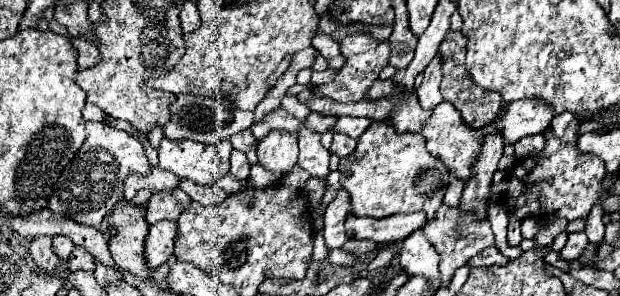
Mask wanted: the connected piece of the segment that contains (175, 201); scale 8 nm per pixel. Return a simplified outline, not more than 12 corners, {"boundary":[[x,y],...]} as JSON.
{"boundary":[[181,189],[155,193],[147,201],[147,223],[177,221],[191,203]]}

